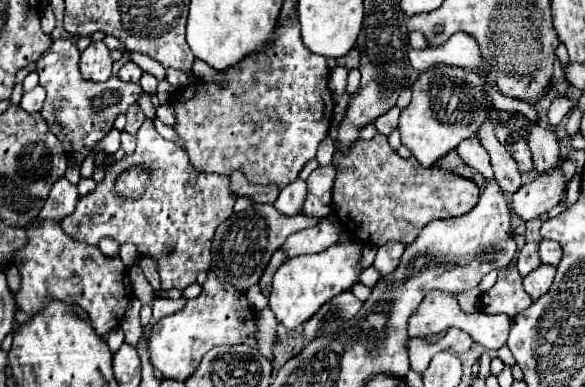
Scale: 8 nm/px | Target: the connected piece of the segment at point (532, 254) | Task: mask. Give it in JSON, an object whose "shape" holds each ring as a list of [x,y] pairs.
{"shape":[[[527,242],[517,254],[517,270],[521,276],[527,276],[531,270],[539,268],[539,242]]]}

